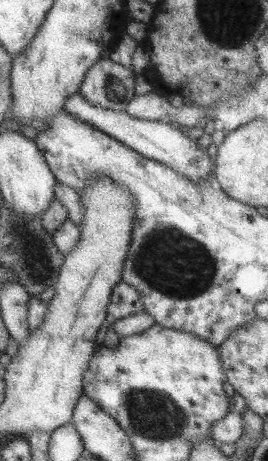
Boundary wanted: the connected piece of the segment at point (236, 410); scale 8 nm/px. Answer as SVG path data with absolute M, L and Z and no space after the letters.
M237 391L234 392L235 404L230 407L229 414L223 420L215 422L211 426L211 437L215 443L237 444L244 435L243 417L247 409L246 399Z

